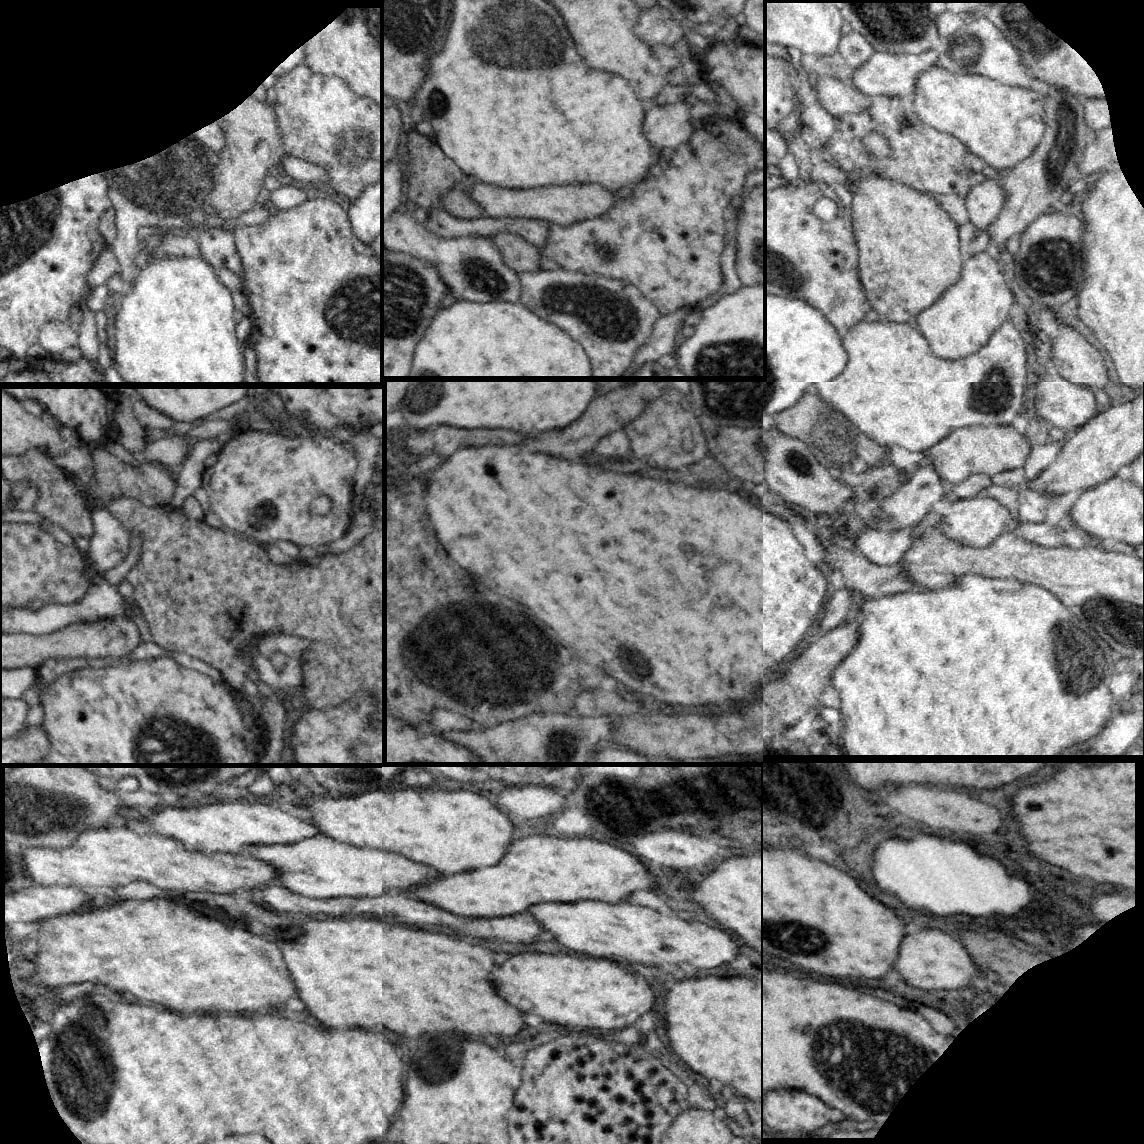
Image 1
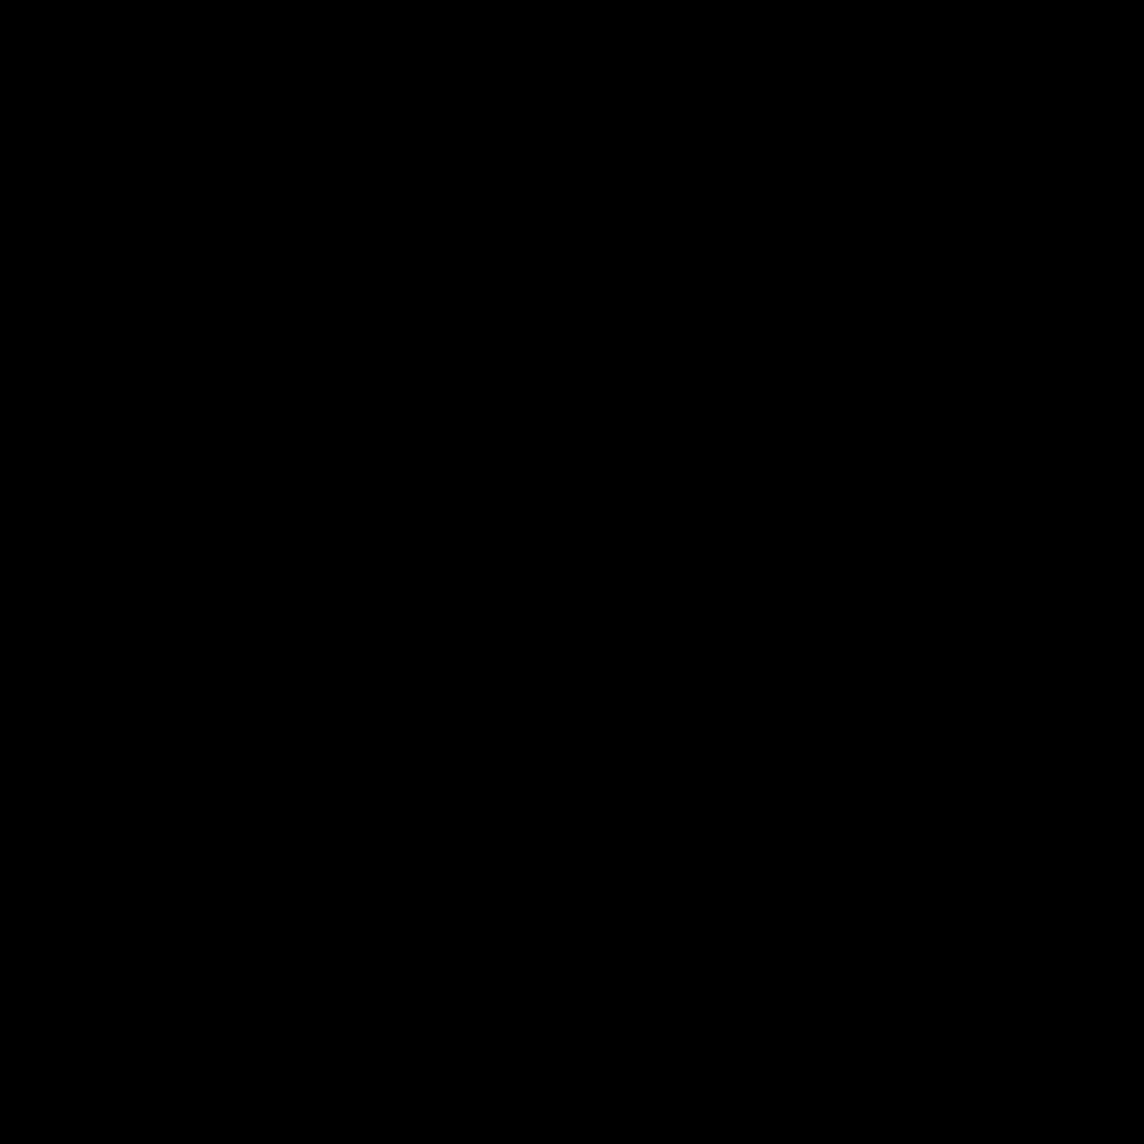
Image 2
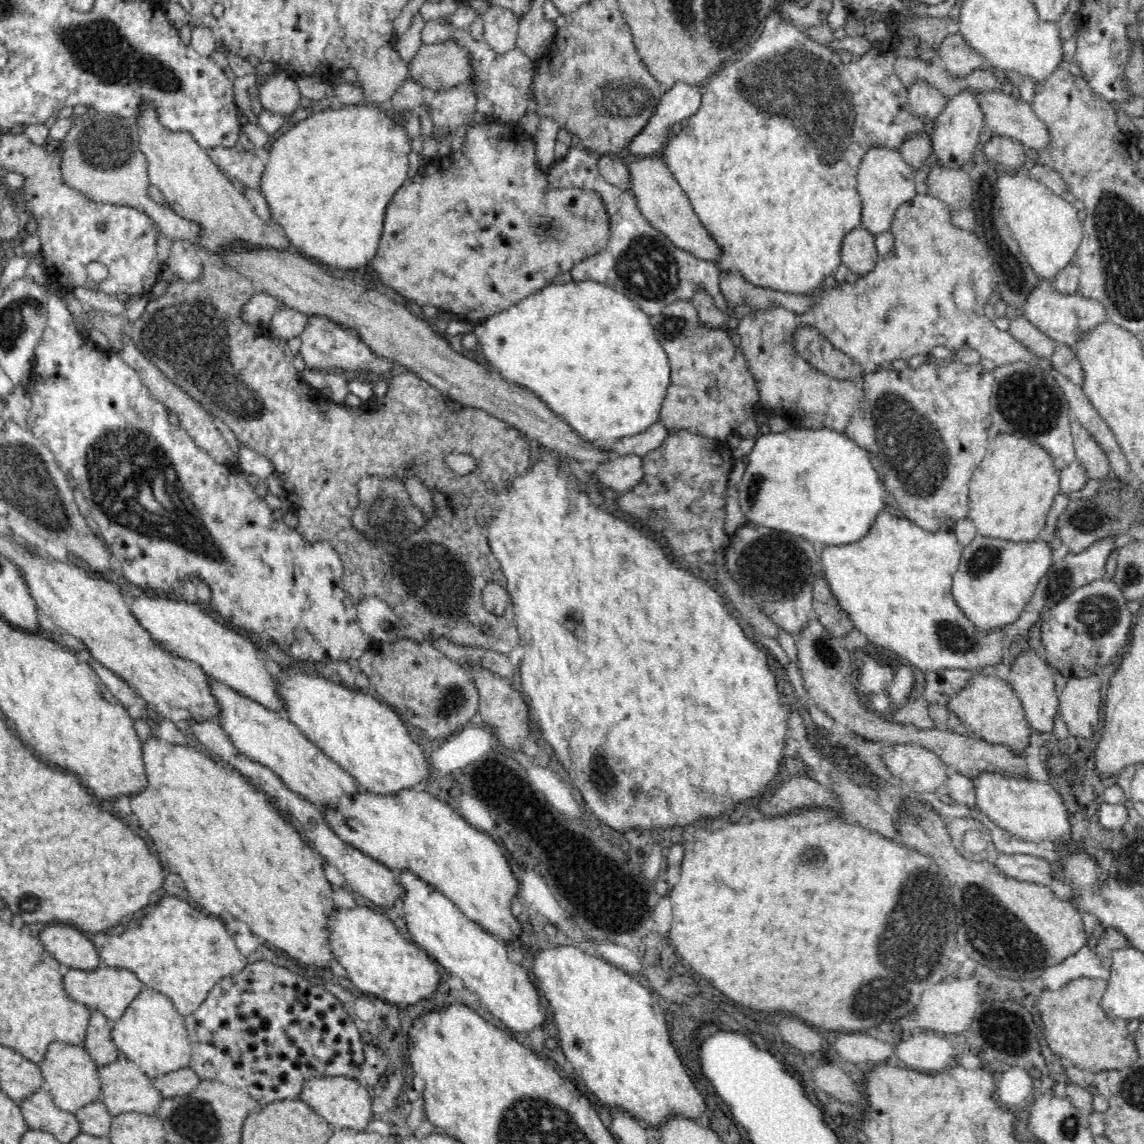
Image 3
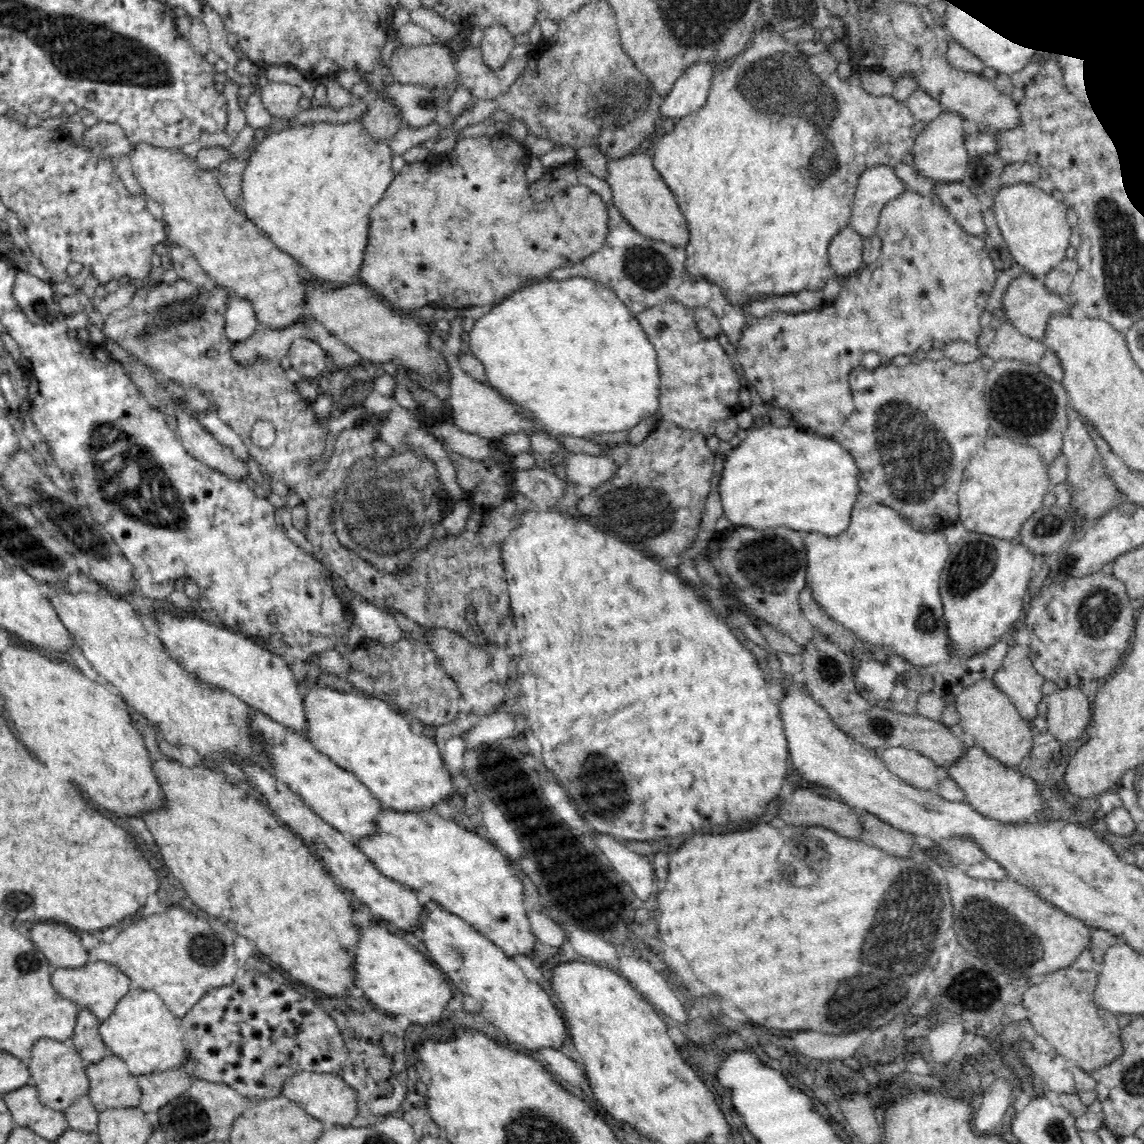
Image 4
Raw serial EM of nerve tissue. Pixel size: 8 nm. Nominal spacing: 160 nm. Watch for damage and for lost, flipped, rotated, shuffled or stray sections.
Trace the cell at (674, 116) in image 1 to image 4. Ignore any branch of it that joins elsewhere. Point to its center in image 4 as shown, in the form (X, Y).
(845, 254)

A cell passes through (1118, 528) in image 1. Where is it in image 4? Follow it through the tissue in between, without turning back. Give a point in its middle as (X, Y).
(1001, 793)

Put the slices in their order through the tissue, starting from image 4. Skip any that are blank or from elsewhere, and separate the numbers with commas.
4, 3, 1

